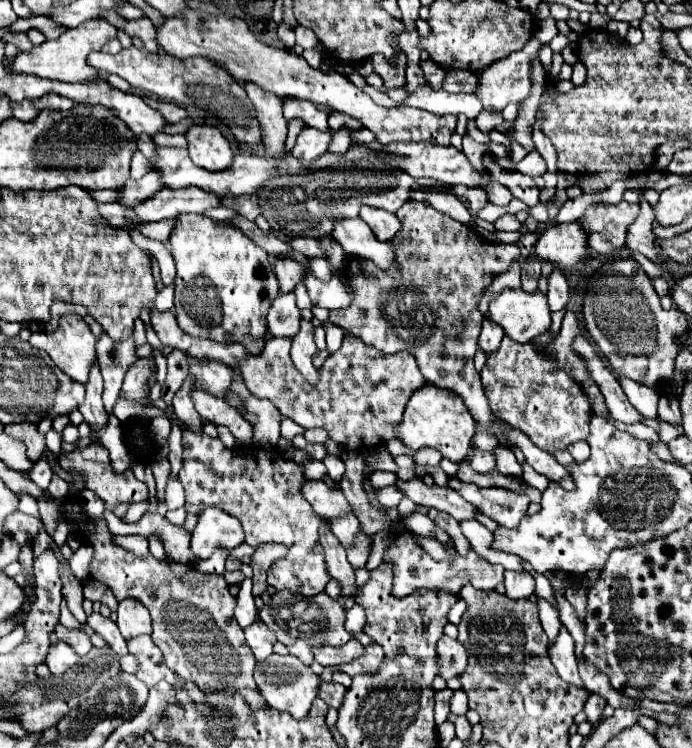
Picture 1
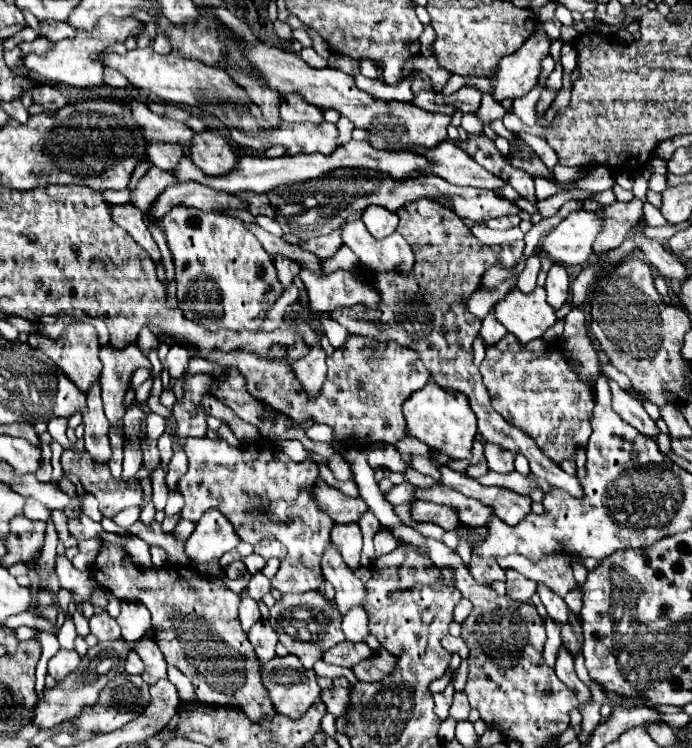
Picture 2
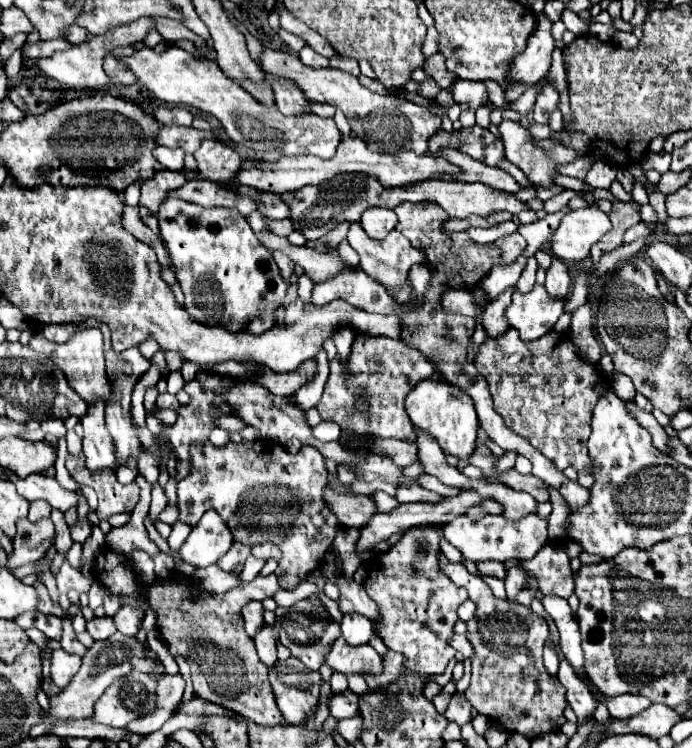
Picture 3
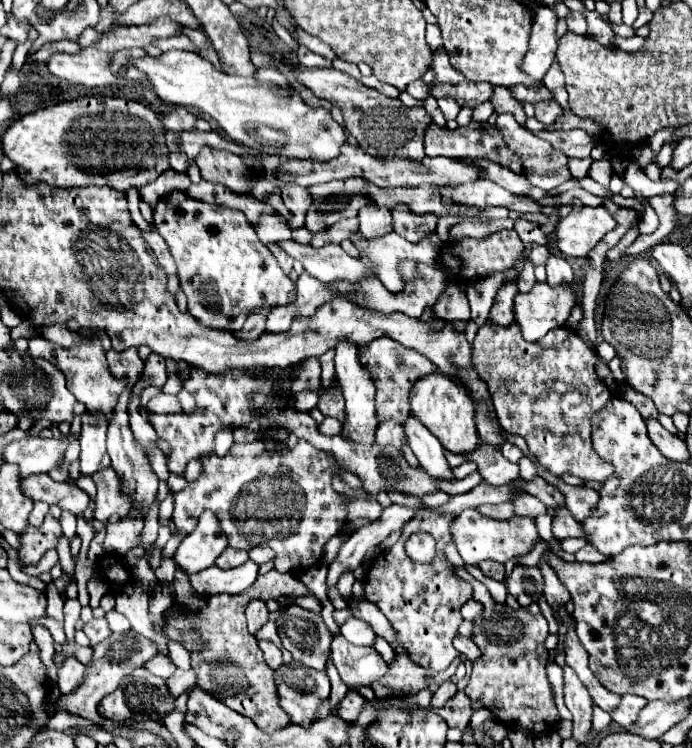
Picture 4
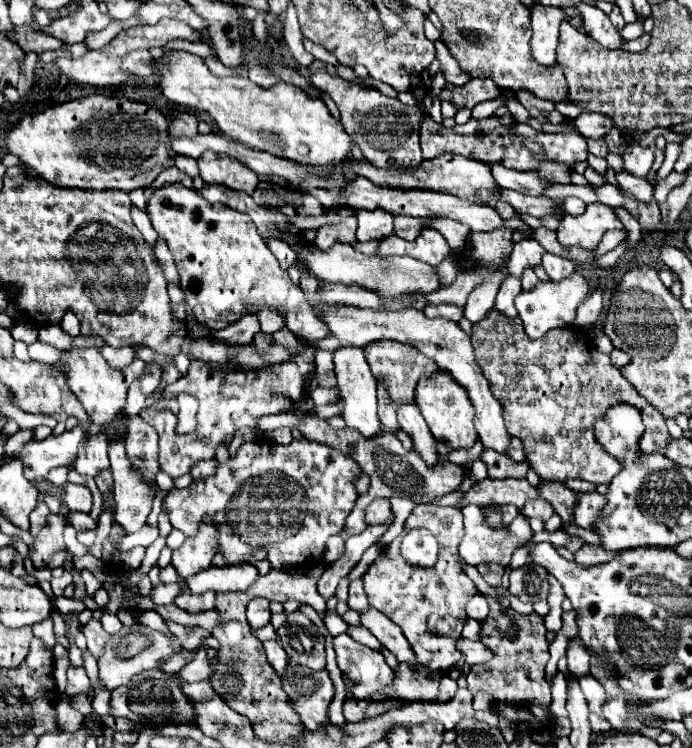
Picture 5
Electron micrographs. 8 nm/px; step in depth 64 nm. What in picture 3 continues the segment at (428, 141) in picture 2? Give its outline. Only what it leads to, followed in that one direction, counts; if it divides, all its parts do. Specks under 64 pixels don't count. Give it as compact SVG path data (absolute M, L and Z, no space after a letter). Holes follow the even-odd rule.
M266 48L260 56L262 68L274 76L282 76L290 82L294 82L306 98L320 104L332 104L338 110L344 112L352 132L366 142L366 146L374 152L390 152L390 150L410 150L414 154L426 154L428 152L428 136L432 132L440 130L440 116L430 114L424 106L418 106L410 100L404 100L400 96L382 96L376 92L370 92L364 88L356 76L336 70L336 68L310 68L304 66L298 56L270 50Z

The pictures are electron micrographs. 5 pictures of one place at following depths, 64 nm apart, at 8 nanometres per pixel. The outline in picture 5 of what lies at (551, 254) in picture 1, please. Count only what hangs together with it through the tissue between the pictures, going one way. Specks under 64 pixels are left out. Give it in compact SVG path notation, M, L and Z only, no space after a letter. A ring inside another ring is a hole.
M594 202L588 204L586 212L580 216L564 216L556 234L562 246L598 248L602 236L614 228L622 228L614 208L602 202Z

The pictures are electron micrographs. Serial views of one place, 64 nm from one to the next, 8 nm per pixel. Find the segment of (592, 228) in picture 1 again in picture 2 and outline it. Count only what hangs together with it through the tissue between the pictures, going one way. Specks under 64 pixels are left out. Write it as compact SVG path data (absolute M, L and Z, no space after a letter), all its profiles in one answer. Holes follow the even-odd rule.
M634 198L629 202L616 201L602 210L600 216L604 216L604 232L598 236L596 244L592 244L592 252L600 256L608 250L618 248L624 242L628 230L642 218L642 209L643 202Z

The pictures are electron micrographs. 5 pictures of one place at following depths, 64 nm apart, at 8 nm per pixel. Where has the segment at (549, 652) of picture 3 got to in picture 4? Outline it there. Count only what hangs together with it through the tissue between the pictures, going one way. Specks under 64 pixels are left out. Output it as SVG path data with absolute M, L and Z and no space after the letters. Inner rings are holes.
M548 662L546 670L548 670L548 680L550 680L550 684L552 685L554 702L561 718L564 720L572 720L572 714L564 703L564 676L562 676L562 668L556 662Z

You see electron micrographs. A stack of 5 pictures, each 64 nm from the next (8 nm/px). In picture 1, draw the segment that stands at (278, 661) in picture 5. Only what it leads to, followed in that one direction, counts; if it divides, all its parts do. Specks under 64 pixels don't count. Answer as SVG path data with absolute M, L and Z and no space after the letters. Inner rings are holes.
M256 620L256 624L248 626L244 634L246 634L246 644L252 648L256 660L258 662L268 660L268 656L274 652L272 648L276 642L276 634L262 620Z

